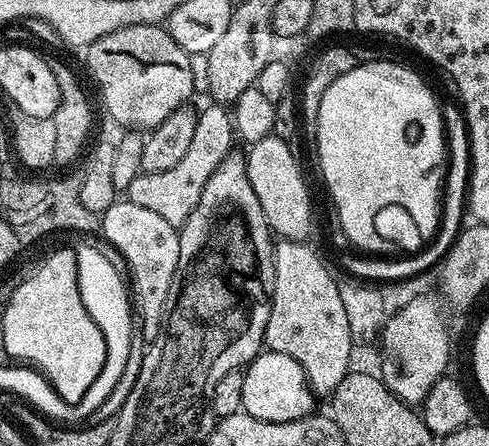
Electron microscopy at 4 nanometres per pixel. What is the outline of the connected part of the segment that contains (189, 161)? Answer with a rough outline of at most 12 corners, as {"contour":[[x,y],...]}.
{"contour":[[226,106],[197,114],[183,159],[140,172],[127,190],[135,207],[180,226],[215,167],[234,152]]}

